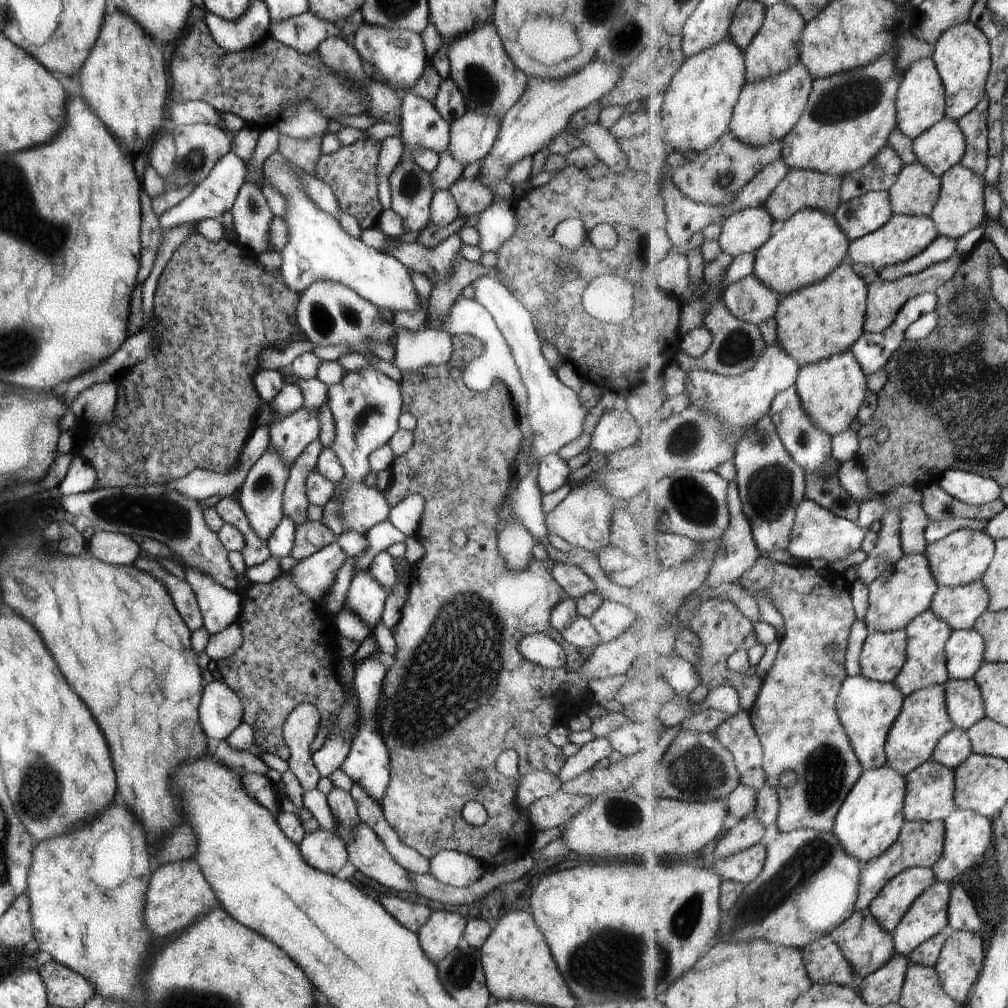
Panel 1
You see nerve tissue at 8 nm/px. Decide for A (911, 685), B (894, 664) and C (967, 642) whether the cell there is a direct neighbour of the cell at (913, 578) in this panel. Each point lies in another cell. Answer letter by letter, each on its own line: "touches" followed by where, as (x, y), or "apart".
A: touches (915, 618)
B: touches (887, 631)
C: apart

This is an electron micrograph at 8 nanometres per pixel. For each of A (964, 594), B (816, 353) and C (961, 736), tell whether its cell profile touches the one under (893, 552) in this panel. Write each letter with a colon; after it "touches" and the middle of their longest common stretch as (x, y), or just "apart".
A: apart
B: apart
C: apart

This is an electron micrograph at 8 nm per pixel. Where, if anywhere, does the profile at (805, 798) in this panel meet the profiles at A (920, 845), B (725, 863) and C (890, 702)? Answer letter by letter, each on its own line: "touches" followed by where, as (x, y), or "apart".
A: apart
B: apart
C: touches (844, 728)

